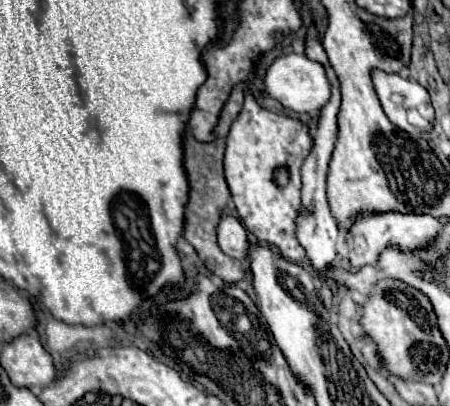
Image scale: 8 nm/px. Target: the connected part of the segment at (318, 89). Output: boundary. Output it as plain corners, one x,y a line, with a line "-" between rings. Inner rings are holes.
285,54
273,60
273,64
265,70
265,92
279,100
283,104
283,108
293,110
293,112
317,112
327,100
329,100
329,82
325,76
323,66
319,66
317,62
311,62
307,56
301,54

